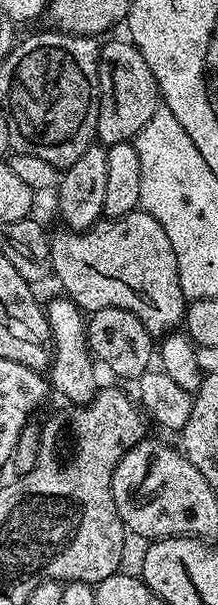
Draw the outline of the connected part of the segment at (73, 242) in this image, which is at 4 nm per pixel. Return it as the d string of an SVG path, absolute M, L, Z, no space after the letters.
M143 211L126 216L102 218L84 232L53 232L51 246L52 275L61 283L60 291L86 313L104 308L127 310L147 326L154 338L180 329L187 301L179 286L179 266L167 230Z

